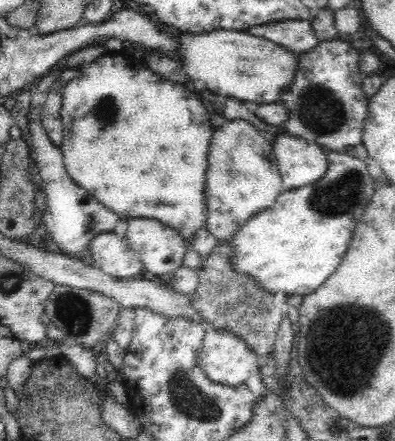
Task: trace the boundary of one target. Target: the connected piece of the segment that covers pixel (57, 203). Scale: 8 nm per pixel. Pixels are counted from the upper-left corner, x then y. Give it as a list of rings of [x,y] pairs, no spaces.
[[[30,105],[30,111],[26,115],[28,124],[28,139],[32,142],[29,147],[32,159],[36,160],[39,173],[42,177],[41,189],[46,193],[46,209],[42,212],[40,222],[44,223],[47,233],[52,241],[62,250],[62,254],[78,257],[80,251],[89,247],[89,243],[96,235],[104,232],[114,232],[116,223],[120,221],[120,215],[110,211],[106,206],[94,199],[94,196],[76,182],[67,172],[63,162],[63,151],[56,147],[43,126],[41,115],[43,105]]]

